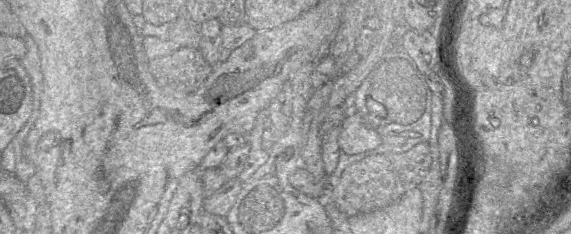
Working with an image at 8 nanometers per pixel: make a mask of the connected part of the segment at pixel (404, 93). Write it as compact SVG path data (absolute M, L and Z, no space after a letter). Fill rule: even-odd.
M393 40L393 49L388 51L373 67L360 86L347 100L347 115L358 114L365 126L374 130L380 138L379 145L357 155L340 153L334 172L326 176L324 194L318 199L331 199L331 192L338 184L344 169L368 156L403 153L415 145L427 142L431 129L431 106L429 91L424 76L418 72L412 59L401 46L401 41Z

